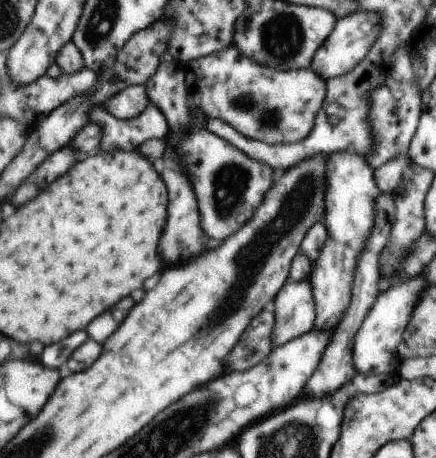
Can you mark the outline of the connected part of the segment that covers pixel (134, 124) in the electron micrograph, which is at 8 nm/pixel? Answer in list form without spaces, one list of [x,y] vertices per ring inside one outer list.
[[[152,103],[138,117],[125,120],[114,117],[99,104],[89,121],[104,125],[104,151],[134,151],[148,140],[166,140],[171,131],[165,115]]]

